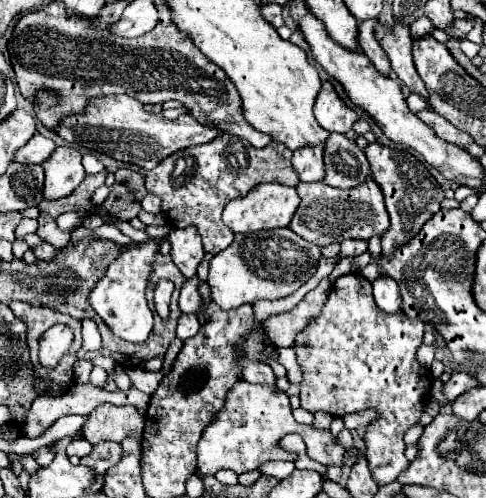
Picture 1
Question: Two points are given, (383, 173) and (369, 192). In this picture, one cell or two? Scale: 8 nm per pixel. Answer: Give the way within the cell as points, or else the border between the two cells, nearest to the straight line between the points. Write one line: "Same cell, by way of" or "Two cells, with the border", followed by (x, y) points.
Two cells, with the border (371, 176), (378, 184), (378, 187), (382, 189), (386, 211), (388, 211), (390, 218), (389, 229), (381, 236)

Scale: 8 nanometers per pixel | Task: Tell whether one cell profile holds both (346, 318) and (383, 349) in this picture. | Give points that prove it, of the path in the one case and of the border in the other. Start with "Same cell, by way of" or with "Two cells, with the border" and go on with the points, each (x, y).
Same cell, by way of (367, 318)

